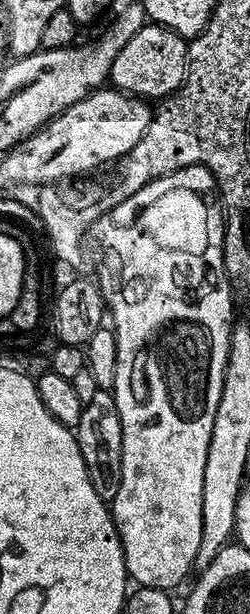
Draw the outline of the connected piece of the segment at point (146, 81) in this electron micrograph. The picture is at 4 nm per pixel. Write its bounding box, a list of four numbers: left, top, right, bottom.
[111,23,188,99]

